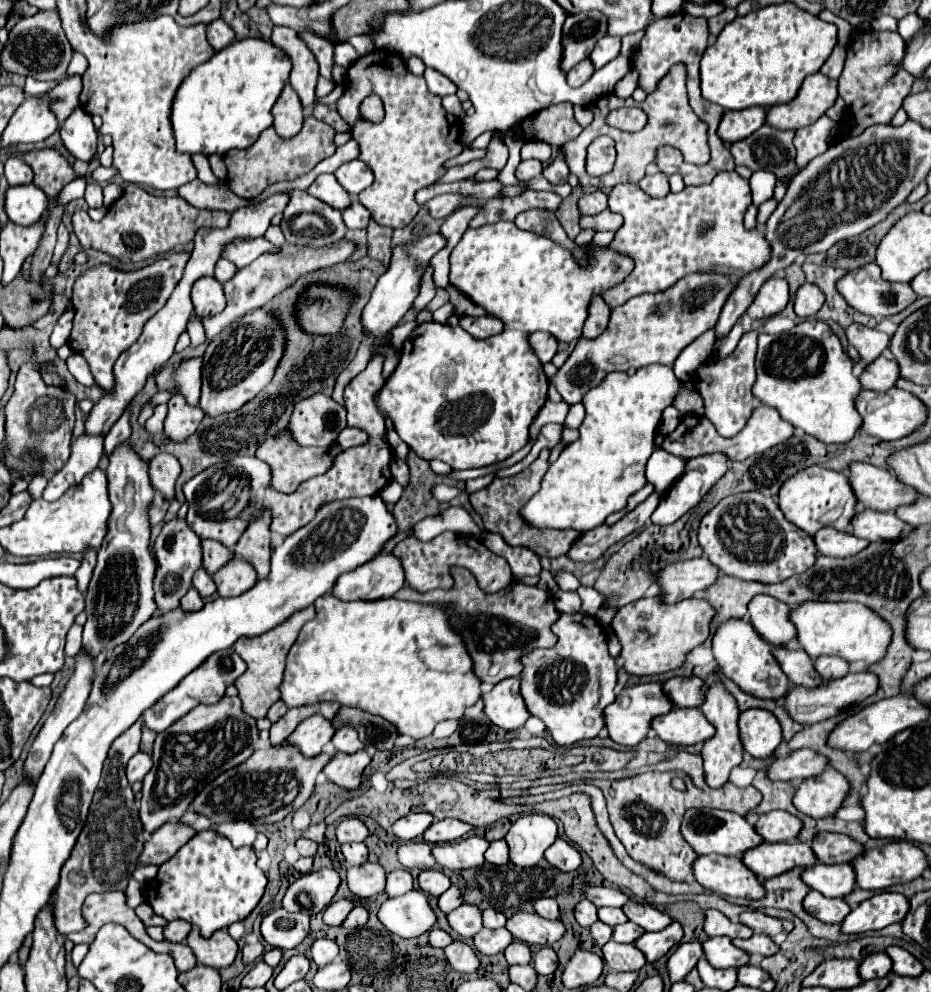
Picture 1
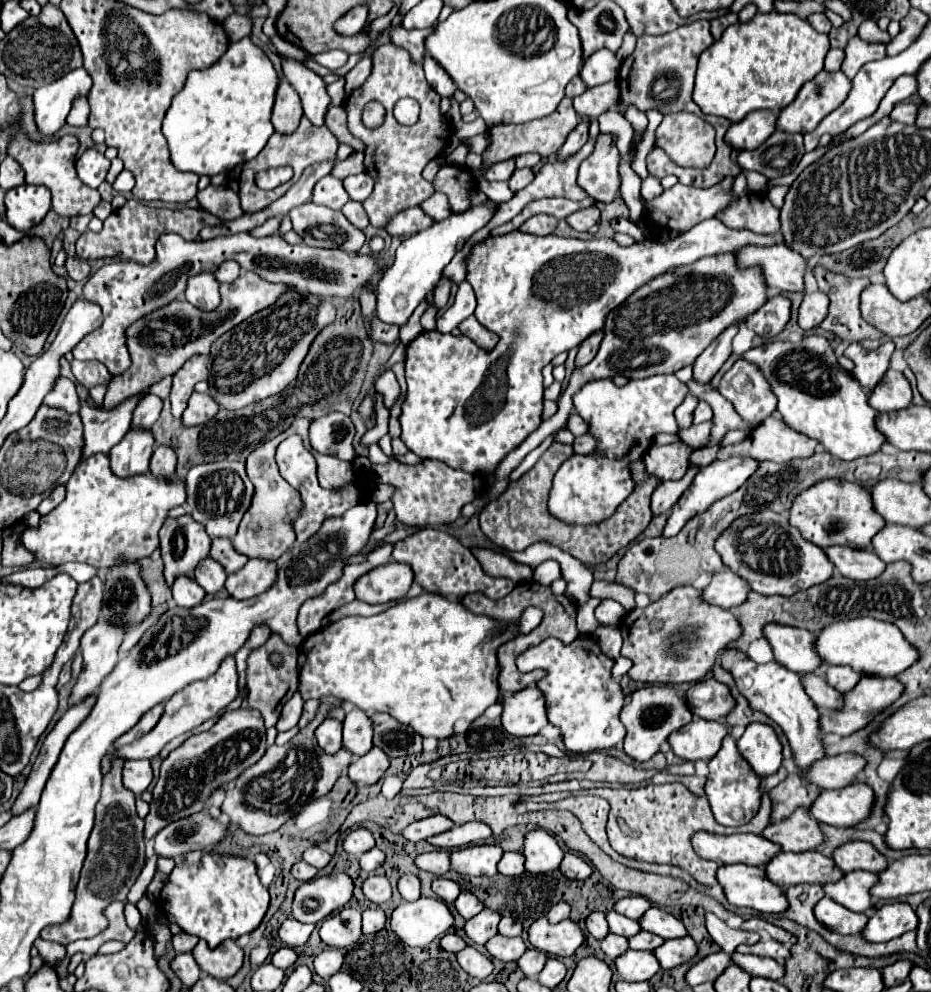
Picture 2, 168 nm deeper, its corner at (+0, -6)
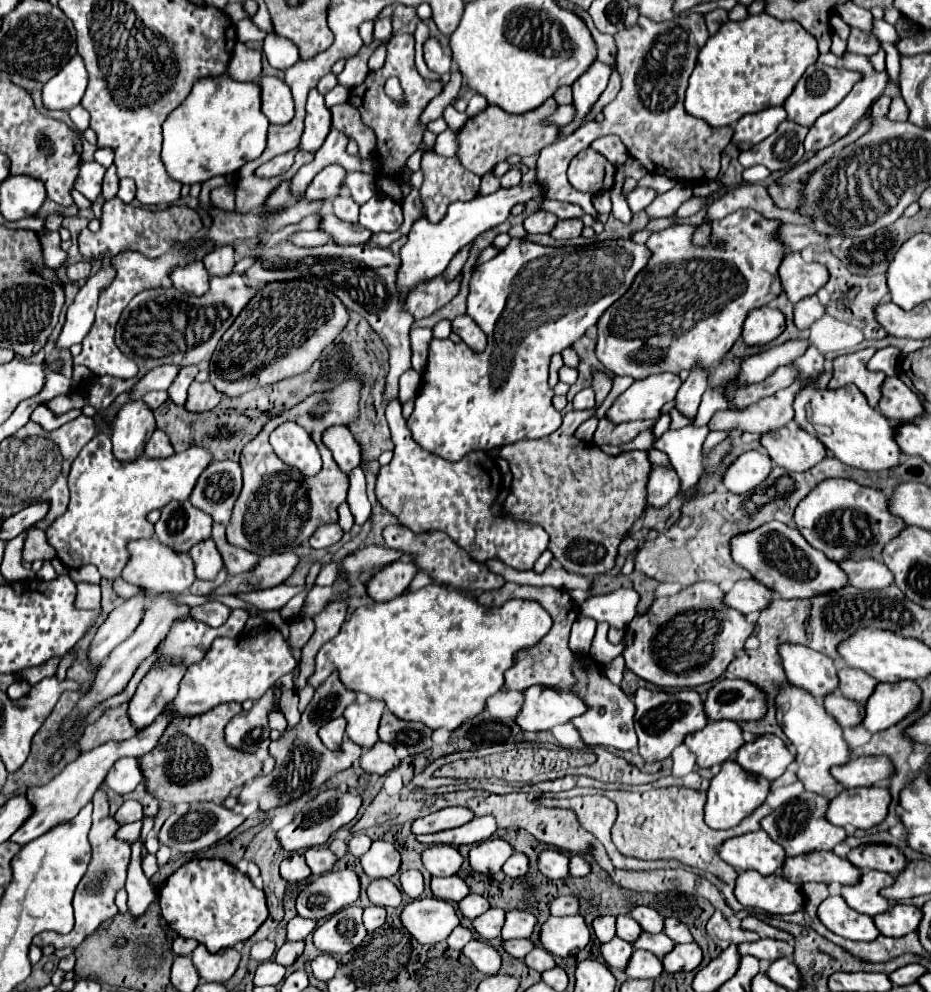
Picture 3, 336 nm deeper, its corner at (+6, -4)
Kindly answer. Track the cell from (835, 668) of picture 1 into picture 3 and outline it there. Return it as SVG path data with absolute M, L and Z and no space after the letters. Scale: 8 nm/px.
M841 668L839 680L841 680L839 692L845 698L861 702L861 704L865 704L865 700L869 700L869 696L875 692L875 686L879 684L873 676L869 676L863 670L855 670L855 668Z

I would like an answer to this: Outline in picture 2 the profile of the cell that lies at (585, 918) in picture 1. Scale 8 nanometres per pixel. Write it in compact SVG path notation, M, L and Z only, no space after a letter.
M591 912L587 918L585 918L585 926L589 930L591 936L595 936L597 940L603 940L603 936L607 936L607 920L605 920L605 914L603 912Z

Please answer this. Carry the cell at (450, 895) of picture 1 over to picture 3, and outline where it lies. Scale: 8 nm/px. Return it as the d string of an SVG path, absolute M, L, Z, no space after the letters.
M469 894L465 900L459 902L459 908L461 908L465 918L473 920L473 918L481 916L481 912L487 912L491 908L491 904L483 896L479 896L479 894Z

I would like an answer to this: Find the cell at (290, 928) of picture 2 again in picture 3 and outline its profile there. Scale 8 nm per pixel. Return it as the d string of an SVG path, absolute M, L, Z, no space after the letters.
M295 916L287 926L287 940L305 940L307 934L311 934L315 930L315 926L317 926L317 922Z

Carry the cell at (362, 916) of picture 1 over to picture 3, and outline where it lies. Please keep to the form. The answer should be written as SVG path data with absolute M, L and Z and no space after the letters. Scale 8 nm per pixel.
M369 906L369 908L365 908L363 910L363 922L365 922L367 932L377 930L385 922L385 908L381 908L381 906Z

